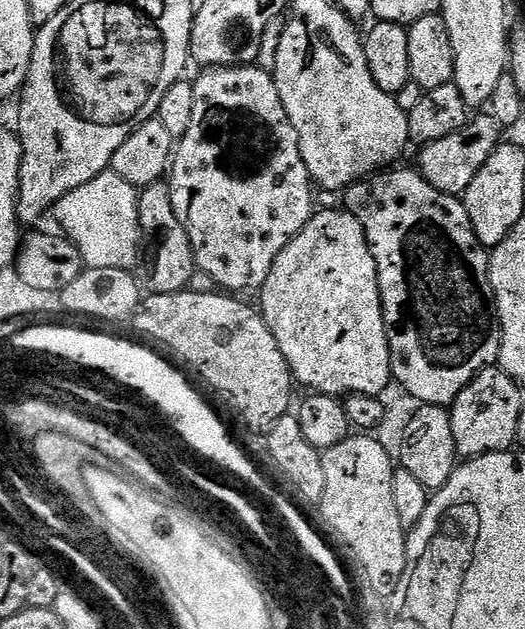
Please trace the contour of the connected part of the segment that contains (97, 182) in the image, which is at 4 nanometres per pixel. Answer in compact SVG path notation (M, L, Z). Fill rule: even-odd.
M104 172L55 203L53 215L59 221L58 229L78 248L84 267L131 270L136 265L140 257L139 195L129 180Z

